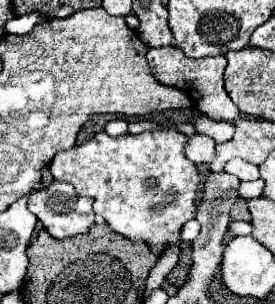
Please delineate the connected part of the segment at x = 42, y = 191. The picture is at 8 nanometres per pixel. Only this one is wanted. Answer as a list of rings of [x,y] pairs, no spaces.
[[[53,180],[49,186],[35,190],[33,194],[29,194],[29,210],[41,220],[41,224],[45,226],[45,230],[53,236],[53,238],[71,238],[77,234],[85,234],[89,230],[89,226],[93,224],[93,200],[91,198],[83,198],[75,192],[75,188],[67,182],[57,182]]]

